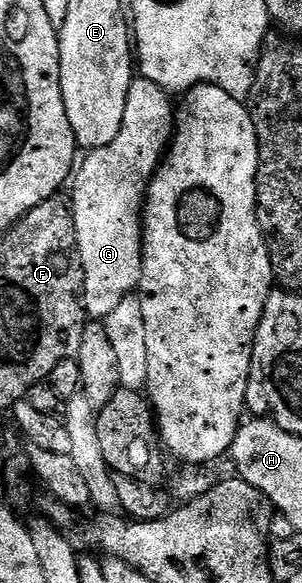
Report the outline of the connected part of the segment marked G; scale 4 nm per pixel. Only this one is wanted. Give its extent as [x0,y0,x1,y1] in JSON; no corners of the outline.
[69,77,175,320]

